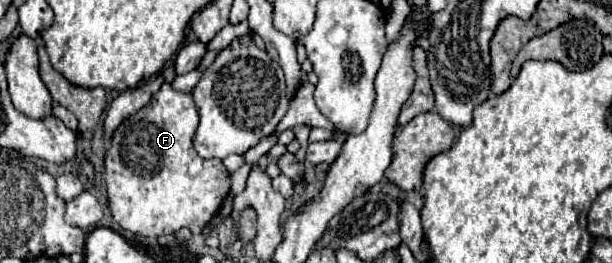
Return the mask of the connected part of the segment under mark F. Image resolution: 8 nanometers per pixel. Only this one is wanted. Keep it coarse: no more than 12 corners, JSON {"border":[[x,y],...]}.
{"border":[[163,83],[105,153],[113,219],[201,235],[229,195],[191,93]]}

